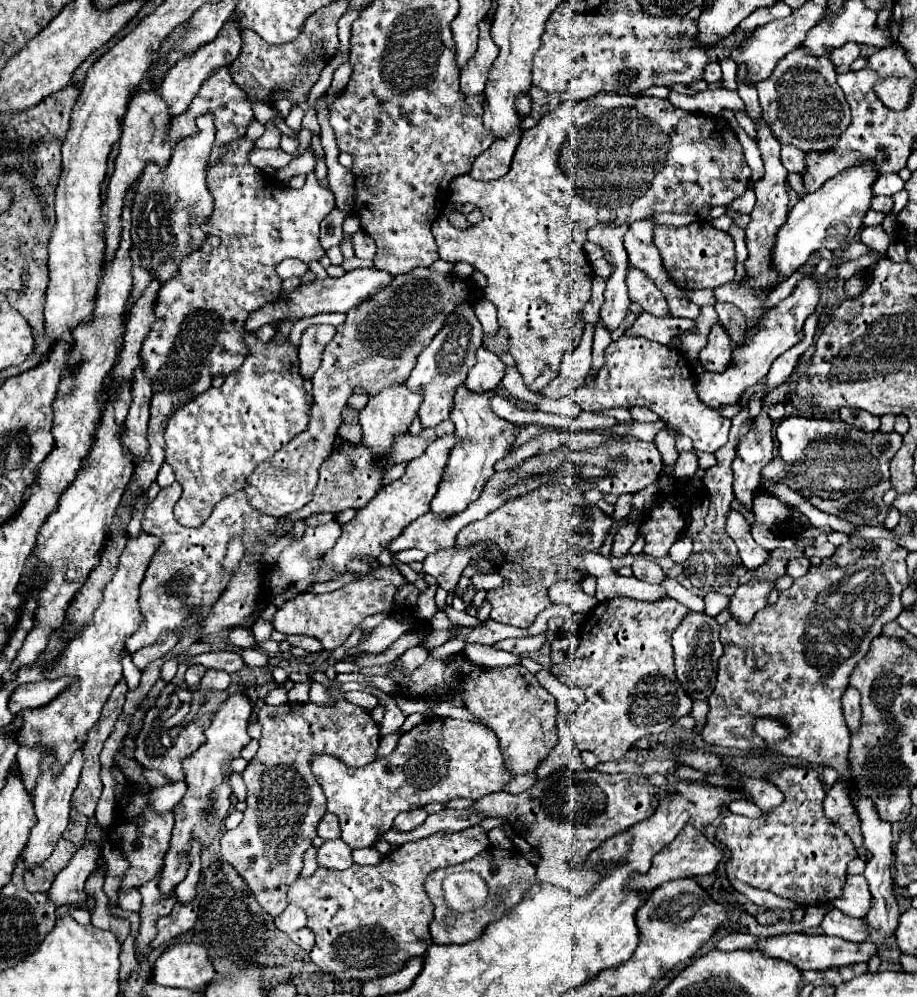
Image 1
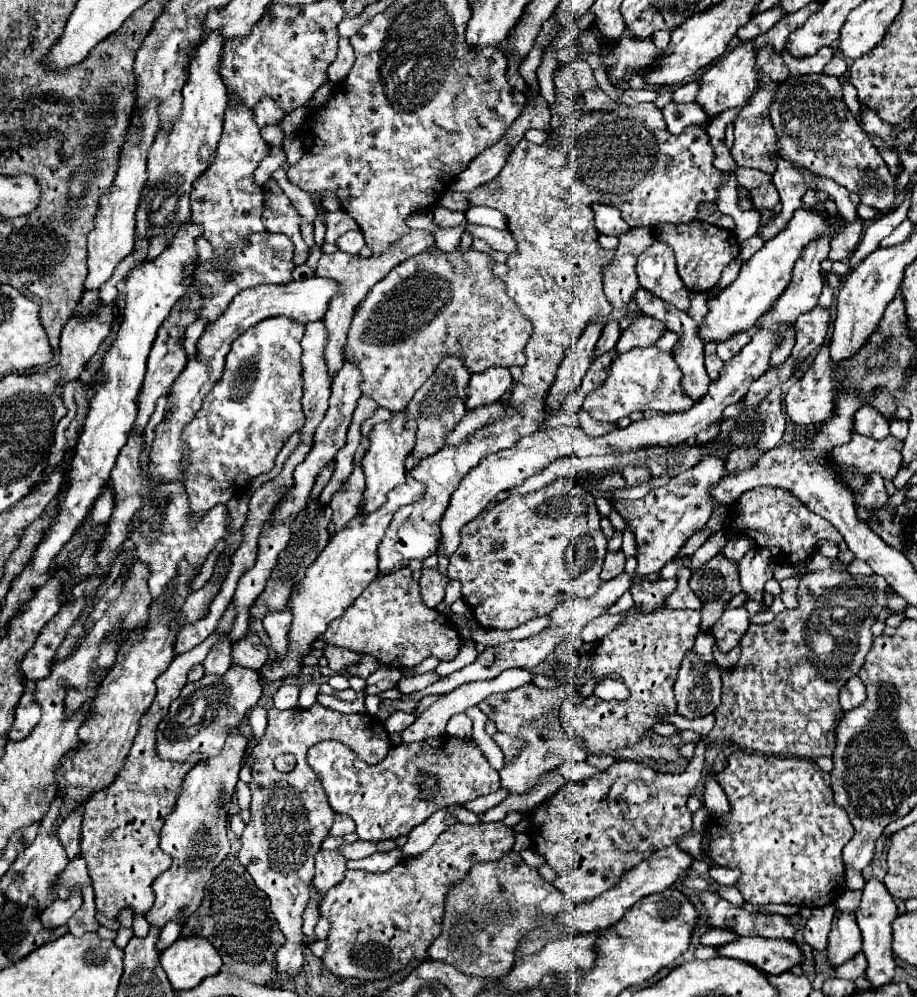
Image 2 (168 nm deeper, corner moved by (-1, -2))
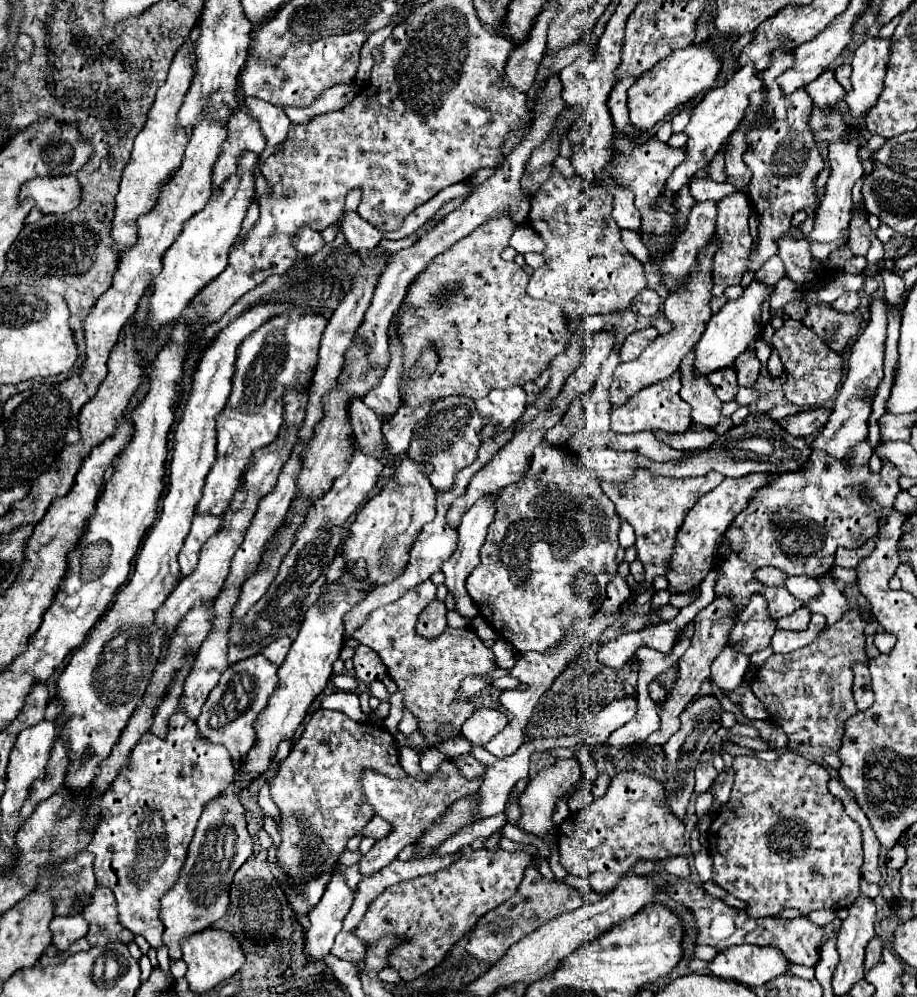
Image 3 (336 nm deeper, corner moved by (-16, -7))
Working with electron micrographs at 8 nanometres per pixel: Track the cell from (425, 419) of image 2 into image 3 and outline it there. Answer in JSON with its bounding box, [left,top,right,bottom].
[408,395,482,489]

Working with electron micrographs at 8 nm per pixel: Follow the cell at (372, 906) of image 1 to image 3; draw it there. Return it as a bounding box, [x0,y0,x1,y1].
[354,847,530,981]

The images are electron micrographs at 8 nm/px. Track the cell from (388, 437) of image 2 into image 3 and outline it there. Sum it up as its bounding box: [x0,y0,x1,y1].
[342,455,436,585]

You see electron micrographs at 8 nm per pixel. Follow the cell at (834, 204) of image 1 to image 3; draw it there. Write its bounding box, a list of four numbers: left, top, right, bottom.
[694,279,776,375]

